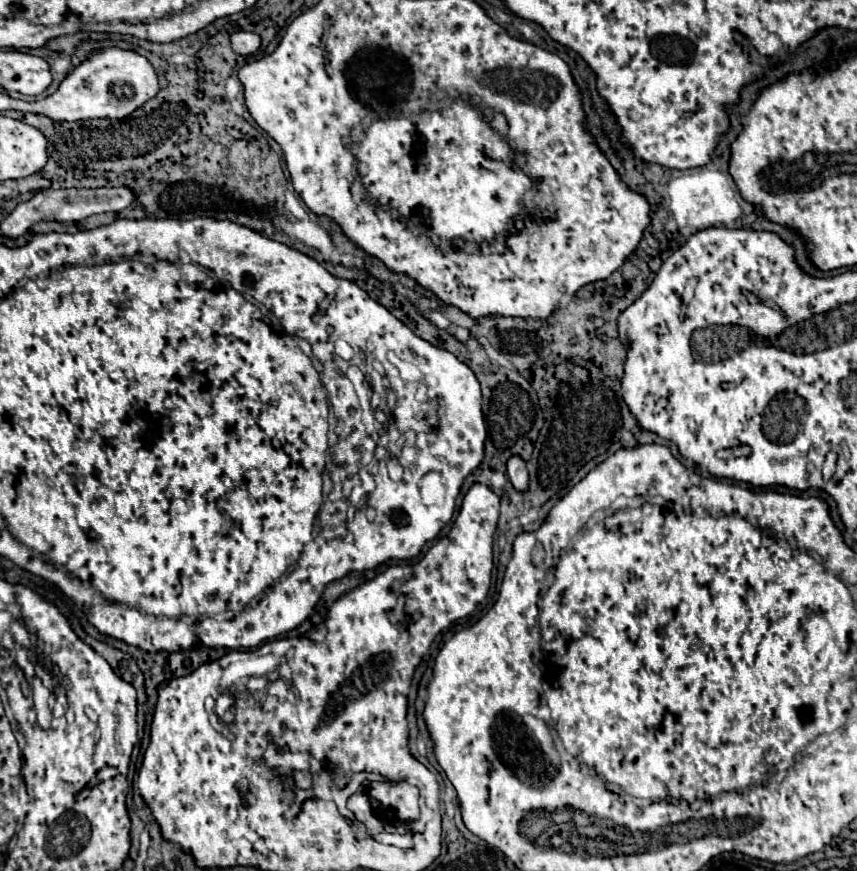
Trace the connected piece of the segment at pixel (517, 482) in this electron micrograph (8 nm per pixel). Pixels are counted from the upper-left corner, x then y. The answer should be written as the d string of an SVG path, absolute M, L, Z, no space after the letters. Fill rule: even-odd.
M510 457L508 459L508 471L506 473L508 473L516 491L526 491L528 489L528 471L526 471L526 463L520 457Z

